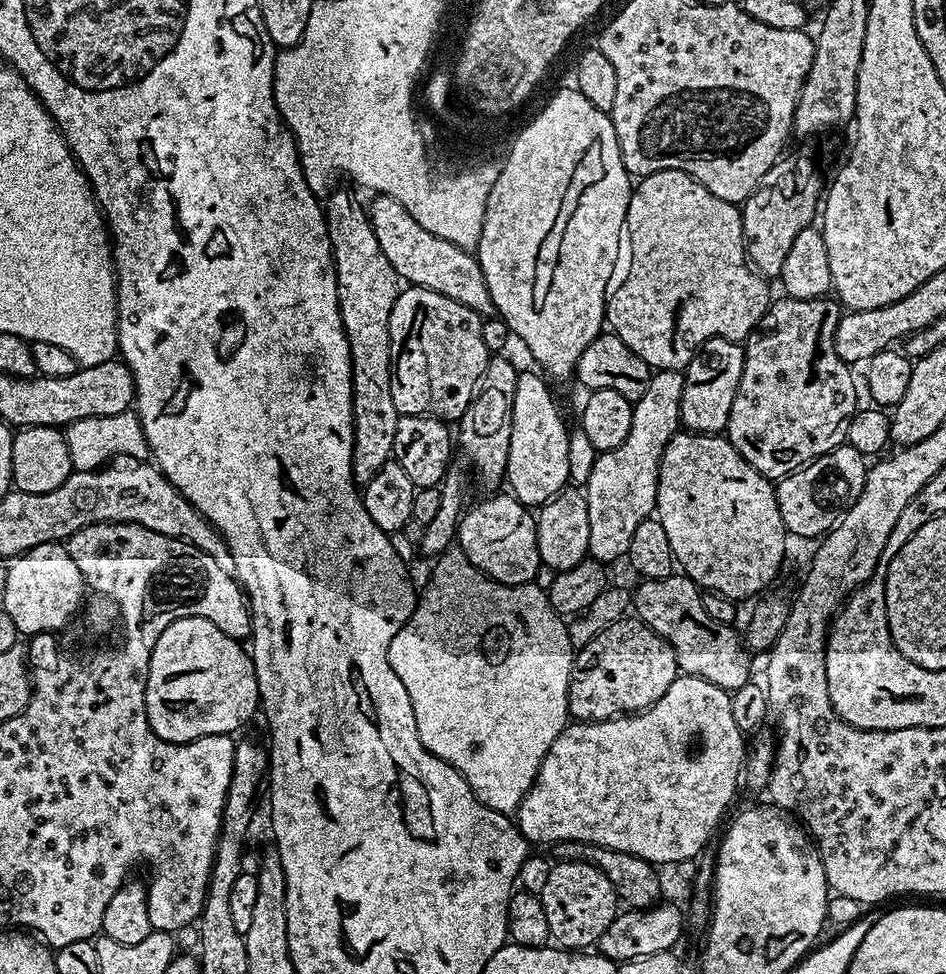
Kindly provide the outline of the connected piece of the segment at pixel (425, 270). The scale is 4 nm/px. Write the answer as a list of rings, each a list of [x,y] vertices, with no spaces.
[[[393,196],[371,197],[372,205],[367,205],[368,221],[372,224],[374,238],[378,238],[378,246],[382,246],[382,254],[390,261],[390,266],[400,275],[401,281],[417,288],[434,290],[446,298],[454,298],[454,302],[462,302],[470,310],[487,318],[493,315],[490,290],[486,286],[486,278],[480,269],[480,262],[469,249],[454,246],[446,242],[446,238],[438,238],[430,234],[430,230],[422,230],[412,215],[404,209],[402,202]]]

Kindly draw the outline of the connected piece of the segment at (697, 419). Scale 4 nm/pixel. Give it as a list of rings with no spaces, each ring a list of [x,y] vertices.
[[[712,336],[701,344],[694,359],[684,372],[680,422],[689,432],[720,434],[728,427],[730,406],[744,369],[744,348],[737,341]]]

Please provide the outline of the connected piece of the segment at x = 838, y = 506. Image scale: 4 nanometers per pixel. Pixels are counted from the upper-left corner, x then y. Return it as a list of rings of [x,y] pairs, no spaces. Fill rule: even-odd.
[[[845,442],[827,452],[825,456],[811,460],[797,472],[783,476],[775,485],[775,490],[785,529],[793,537],[820,538],[831,532],[836,523],[848,513],[850,506],[858,502],[864,489],[864,480],[868,477],[868,469],[865,456]]]

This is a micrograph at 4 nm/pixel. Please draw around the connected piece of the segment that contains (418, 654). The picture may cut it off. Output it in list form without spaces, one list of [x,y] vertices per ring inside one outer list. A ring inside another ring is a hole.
[[[459,546],[449,547],[447,552],[441,552],[435,557],[432,568],[432,577],[425,588],[419,589],[416,597],[416,605],[410,614],[410,618],[394,634],[394,642],[388,647],[390,666],[394,666],[394,674],[398,674],[402,686],[406,686],[406,694],[410,694],[410,706],[414,706],[414,722],[418,726],[418,738],[422,738],[422,746],[430,750],[438,758],[442,758],[454,770],[466,778],[470,790],[490,810],[498,810],[505,814],[515,813],[519,808],[522,798],[532,788],[534,778],[542,766],[542,758],[546,758],[546,750],[554,746],[554,738],[562,734],[562,730],[570,723],[568,714],[568,687],[572,677],[572,661],[574,659],[574,647],[572,648],[572,636],[568,633],[565,617],[560,616],[550,606],[548,593],[539,583],[530,584],[503,584],[491,578],[484,572],[480,572],[466,558],[466,554]]]

